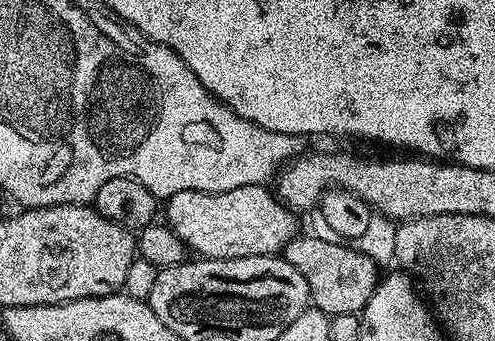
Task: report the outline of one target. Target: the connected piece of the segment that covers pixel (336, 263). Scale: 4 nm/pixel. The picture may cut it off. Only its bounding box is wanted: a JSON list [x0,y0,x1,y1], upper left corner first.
[282,237,382,318]

